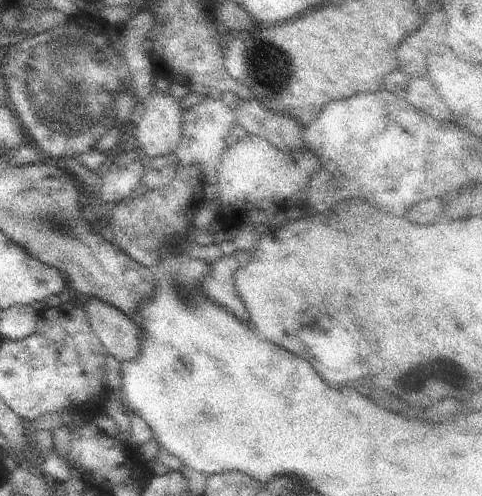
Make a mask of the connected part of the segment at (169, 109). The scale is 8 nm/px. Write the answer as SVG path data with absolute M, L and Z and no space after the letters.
M153 92L145 101L144 115L134 127L134 135L138 139L138 151L148 154L150 158L159 155L173 158L175 149L183 138L183 121L186 108L182 106L182 98L166 92Z

